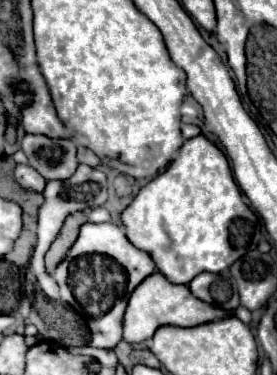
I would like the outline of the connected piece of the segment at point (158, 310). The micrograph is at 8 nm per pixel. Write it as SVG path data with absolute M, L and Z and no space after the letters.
M154 272L148 276L132 294L130 304L124 314L124 340L126 342L144 342L152 338L160 326L198 326L206 322L214 322L220 318L234 316L234 310L214 310L214 306L206 306L206 302L194 298L188 286L172 284L162 272Z

